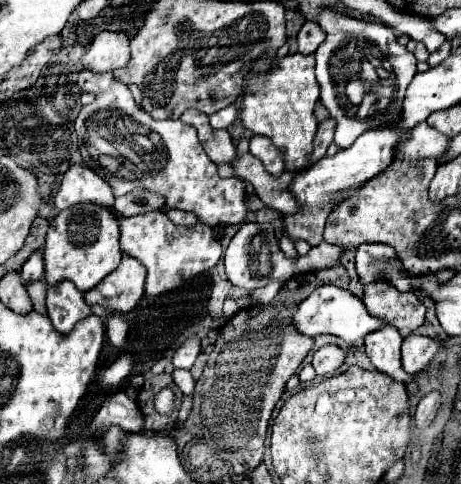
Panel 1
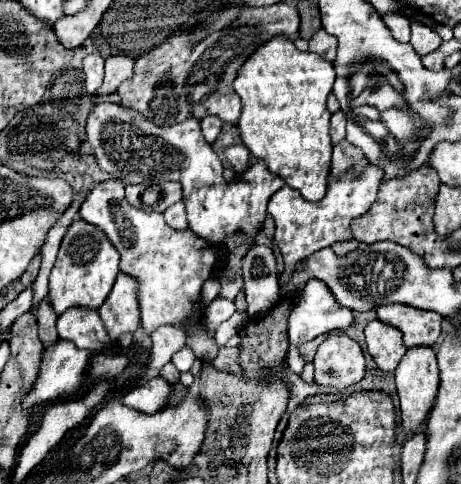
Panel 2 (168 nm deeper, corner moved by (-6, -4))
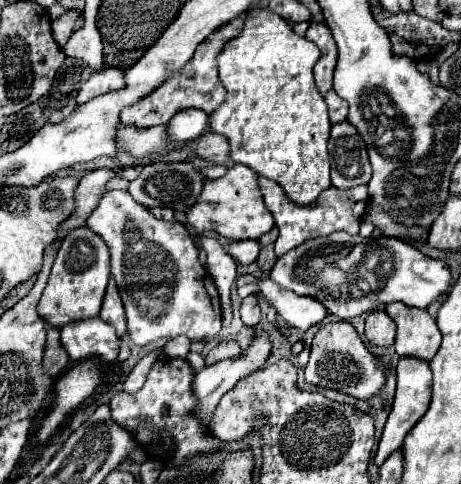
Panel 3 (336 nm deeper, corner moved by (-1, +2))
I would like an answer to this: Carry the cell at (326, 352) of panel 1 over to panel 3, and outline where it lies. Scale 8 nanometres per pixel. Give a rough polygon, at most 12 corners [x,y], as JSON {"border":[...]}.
{"border":[[349,322],[317,330],[305,380],[369,400],[385,366]]}

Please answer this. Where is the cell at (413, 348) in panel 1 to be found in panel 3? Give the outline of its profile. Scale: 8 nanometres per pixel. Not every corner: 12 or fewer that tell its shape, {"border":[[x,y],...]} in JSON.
{"border":[[401,358],[375,464],[401,450],[431,402],[429,362]]}

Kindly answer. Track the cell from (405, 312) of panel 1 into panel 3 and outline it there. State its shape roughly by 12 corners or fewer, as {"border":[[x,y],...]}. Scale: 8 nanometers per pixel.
{"border":[[385,306],[399,356],[431,360],[441,332],[427,310]]}

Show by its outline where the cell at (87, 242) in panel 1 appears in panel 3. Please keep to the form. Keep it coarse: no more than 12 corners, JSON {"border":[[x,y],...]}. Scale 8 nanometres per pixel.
{"border":[[75,228],[57,250],[37,312],[63,328],[95,318],[107,244]]}

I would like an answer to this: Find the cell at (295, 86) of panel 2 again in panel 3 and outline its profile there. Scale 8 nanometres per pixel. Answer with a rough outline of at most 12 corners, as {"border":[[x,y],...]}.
{"border":[[267,8],[217,56],[231,160],[309,206],[331,186],[319,48]]}

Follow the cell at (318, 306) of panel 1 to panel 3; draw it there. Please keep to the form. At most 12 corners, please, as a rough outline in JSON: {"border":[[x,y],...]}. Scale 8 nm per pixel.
{"border":[[271,278],[239,288],[261,296],[289,326],[307,330],[327,316],[321,302]]}

